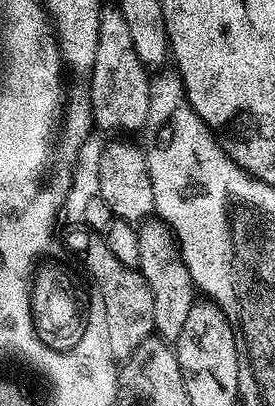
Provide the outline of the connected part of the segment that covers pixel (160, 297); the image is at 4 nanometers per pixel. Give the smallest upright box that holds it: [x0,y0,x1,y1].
[137,218,197,341]

